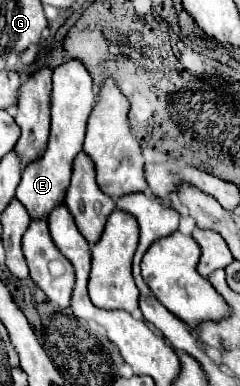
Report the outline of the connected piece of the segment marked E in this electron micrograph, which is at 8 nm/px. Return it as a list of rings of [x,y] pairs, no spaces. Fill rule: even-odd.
[[[68,61],[60,67],[56,67],[52,75],[52,127],[50,127],[50,139],[46,153],[40,161],[30,163],[22,171],[22,181],[16,189],[16,199],[26,207],[30,219],[46,219],[56,205],[62,205],[64,193],[70,185],[72,175],[72,163],[74,157],[82,151],[84,133],[86,133],[86,121],[90,115],[90,109],[94,105],[94,85],[92,77],[86,71],[86,67],[80,61]]]

